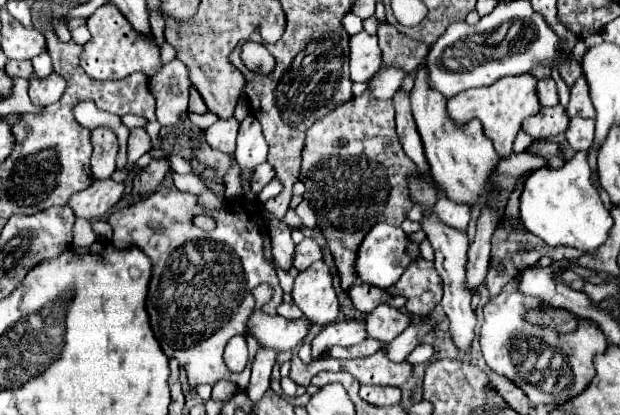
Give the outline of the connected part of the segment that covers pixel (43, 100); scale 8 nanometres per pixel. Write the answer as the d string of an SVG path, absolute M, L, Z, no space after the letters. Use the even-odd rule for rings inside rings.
M52 74L44 82L38 82L34 78L30 80L30 100L34 106L48 106L58 102L64 96L64 90L66 90L66 82L58 74Z

